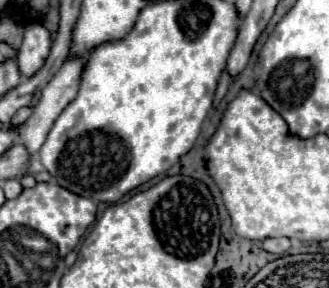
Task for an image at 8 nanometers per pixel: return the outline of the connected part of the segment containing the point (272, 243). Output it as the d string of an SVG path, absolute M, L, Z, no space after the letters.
M266 238L264 240L264 250L272 254L284 254L290 250L290 246L292 242L288 238Z

